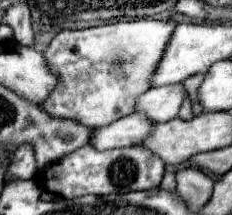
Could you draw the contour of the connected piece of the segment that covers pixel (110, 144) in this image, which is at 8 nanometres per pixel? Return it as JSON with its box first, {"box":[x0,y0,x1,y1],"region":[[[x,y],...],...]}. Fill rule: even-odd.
{"box":[88,113,152,151],"region":[[[132,113],[128,117],[120,117],[118,121],[106,127],[94,129],[94,133],[88,139],[88,145],[92,145],[98,151],[136,145],[140,143],[140,139],[144,139],[144,135],[148,135],[150,129],[152,129],[152,123],[148,123],[144,115]]]}

